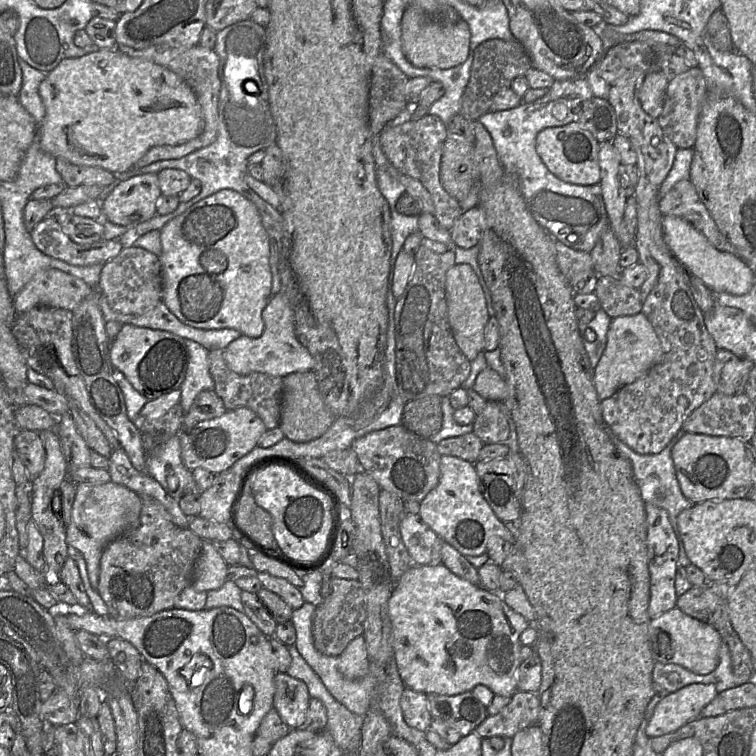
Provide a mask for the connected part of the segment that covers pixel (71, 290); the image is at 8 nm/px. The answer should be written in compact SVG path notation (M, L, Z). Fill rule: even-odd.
M44 269L13 297L17 313L36 306L49 306L73 311L95 288L82 279L58 269Z

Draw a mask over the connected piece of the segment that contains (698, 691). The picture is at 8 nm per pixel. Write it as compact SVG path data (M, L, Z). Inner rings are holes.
M694 683L667 694L656 705L646 726L646 735L653 738L669 734L699 718L701 710L717 694L712 683Z

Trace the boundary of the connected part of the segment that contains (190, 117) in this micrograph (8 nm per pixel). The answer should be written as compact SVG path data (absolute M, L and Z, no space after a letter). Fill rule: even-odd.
M99 49L78 58L63 59L39 85L39 94L45 106L45 117L38 126L41 149L54 158L64 158L76 165L103 168L113 174L129 172L144 154L155 146L176 146L198 137L203 131L203 119L197 98L192 89L174 72L154 62L131 58L114 49Z

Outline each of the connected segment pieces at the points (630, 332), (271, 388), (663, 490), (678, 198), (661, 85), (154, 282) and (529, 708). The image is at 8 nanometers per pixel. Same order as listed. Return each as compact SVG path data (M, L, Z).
M645 314L612 319L606 349L594 370L594 386L600 400L612 396L622 386L646 374L662 358L660 340Z
M223 349L210 350L208 354L209 371L214 380L214 391L223 400L227 410L247 407L263 421L266 429L279 426L283 377L261 372L241 375L233 372L226 364Z
M608 427L605 428L605 432L614 446L630 461L634 478L644 502L650 503L668 512L676 537L683 543L677 525L677 516L682 510L691 507L693 504L681 491L671 451L673 446L686 432L680 430L667 446L657 454L639 454L623 443Z
M690 179L678 181L660 198L658 205L661 216L677 216L688 221L715 248L737 256L736 248L720 231Z
M663 71L647 73L639 91L643 110L653 118L662 113L669 80Z
M124 247L116 257L103 265L98 289L115 312L127 315L144 315L150 312L162 300L163 276L159 257L140 247Z
M516 691L508 705L496 715L488 715L474 730L481 738L514 735L539 720L540 700L537 693Z

